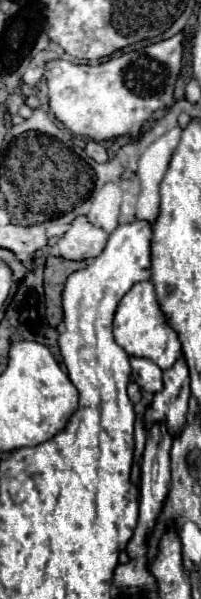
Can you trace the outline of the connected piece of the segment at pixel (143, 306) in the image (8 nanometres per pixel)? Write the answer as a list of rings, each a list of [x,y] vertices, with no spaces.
[[[150,281],[136,283],[120,301],[114,315],[114,339],[130,357],[150,359],[162,371],[170,369],[176,363],[176,359],[182,355],[178,335],[174,333],[172,327],[168,327],[168,321],[160,311],[160,305],[154,293],[154,285]]]

